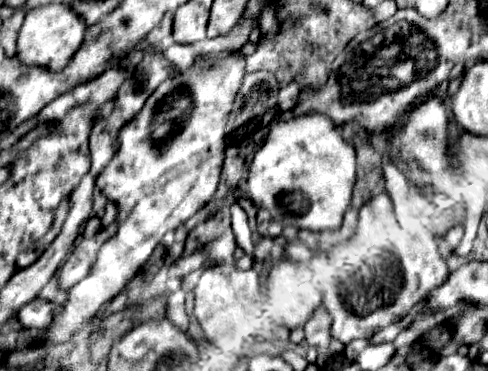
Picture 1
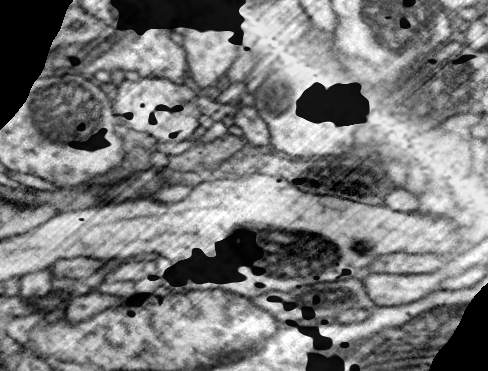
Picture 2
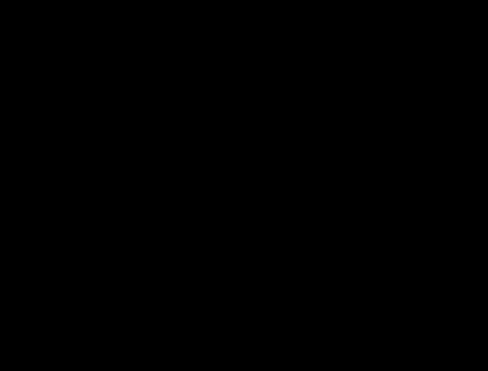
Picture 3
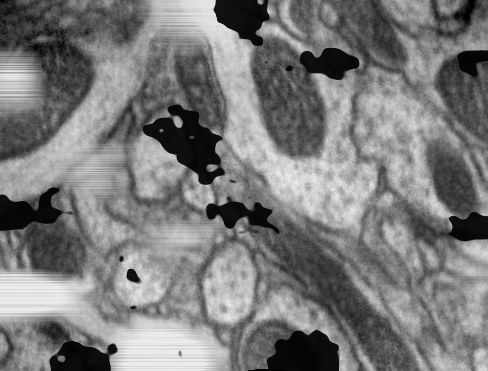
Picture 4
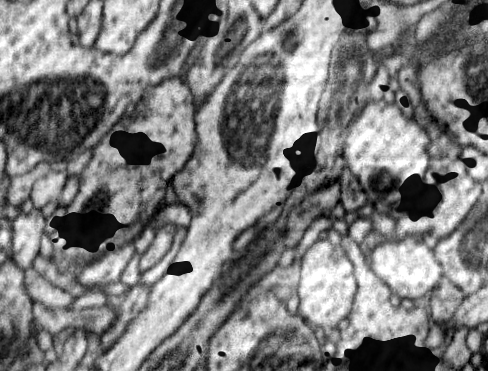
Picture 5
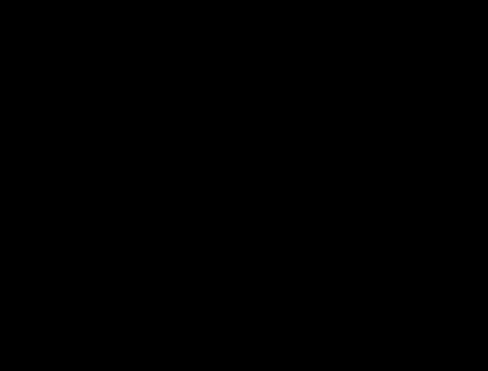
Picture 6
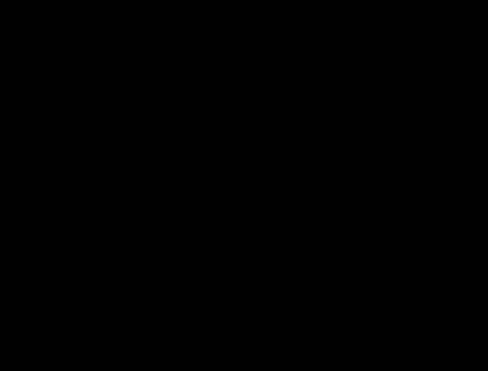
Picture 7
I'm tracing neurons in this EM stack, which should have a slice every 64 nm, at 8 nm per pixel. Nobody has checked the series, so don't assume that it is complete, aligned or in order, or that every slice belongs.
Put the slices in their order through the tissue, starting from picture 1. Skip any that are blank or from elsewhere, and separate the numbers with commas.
1, 2, 5, 4

